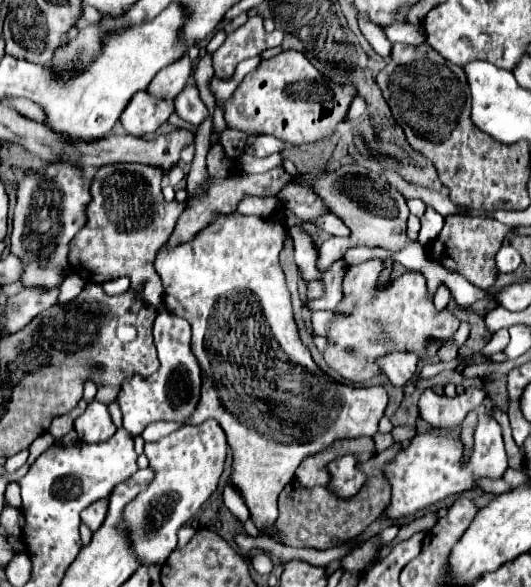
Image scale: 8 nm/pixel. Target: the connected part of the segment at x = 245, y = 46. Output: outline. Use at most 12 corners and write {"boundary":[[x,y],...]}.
{"boundary":[[261,17],[229,33],[211,55],[217,77],[231,77],[237,63],[283,41],[267,33]]}

